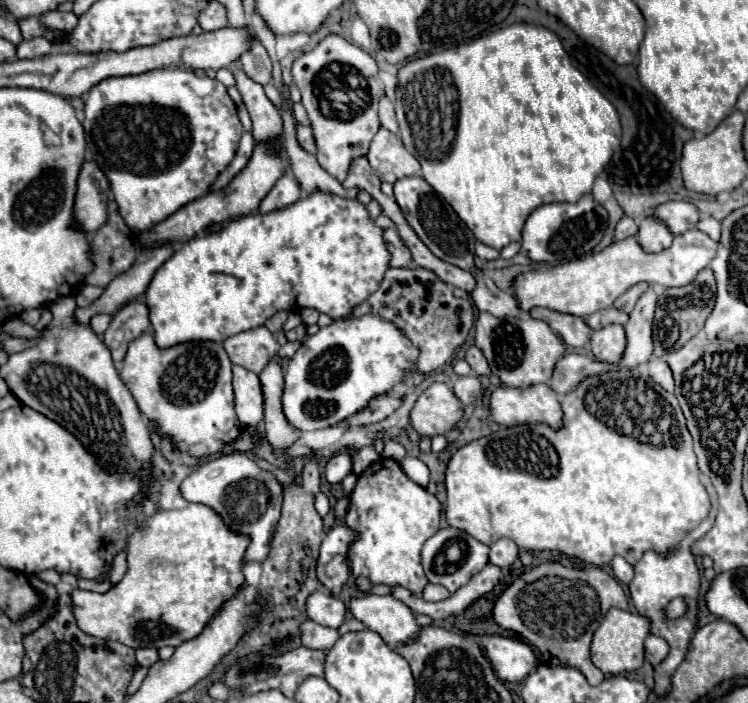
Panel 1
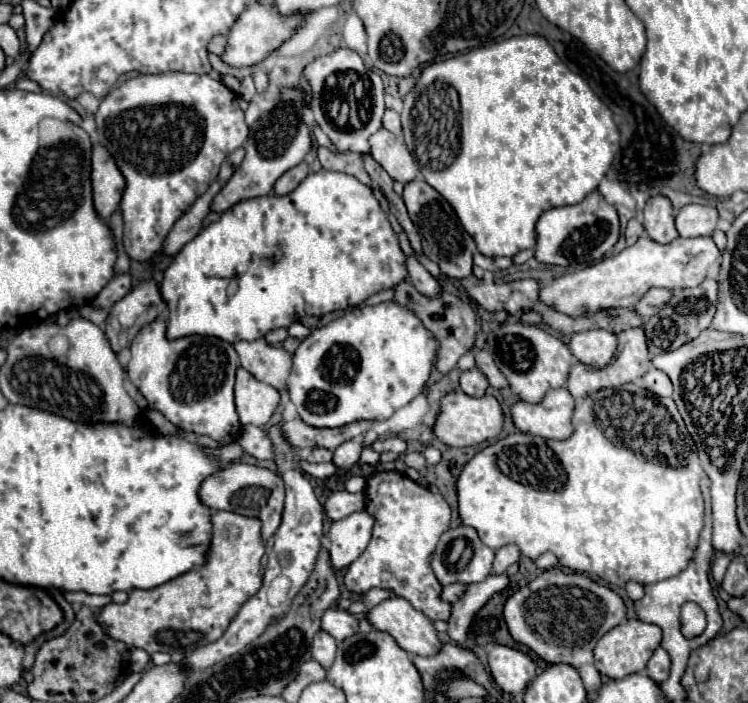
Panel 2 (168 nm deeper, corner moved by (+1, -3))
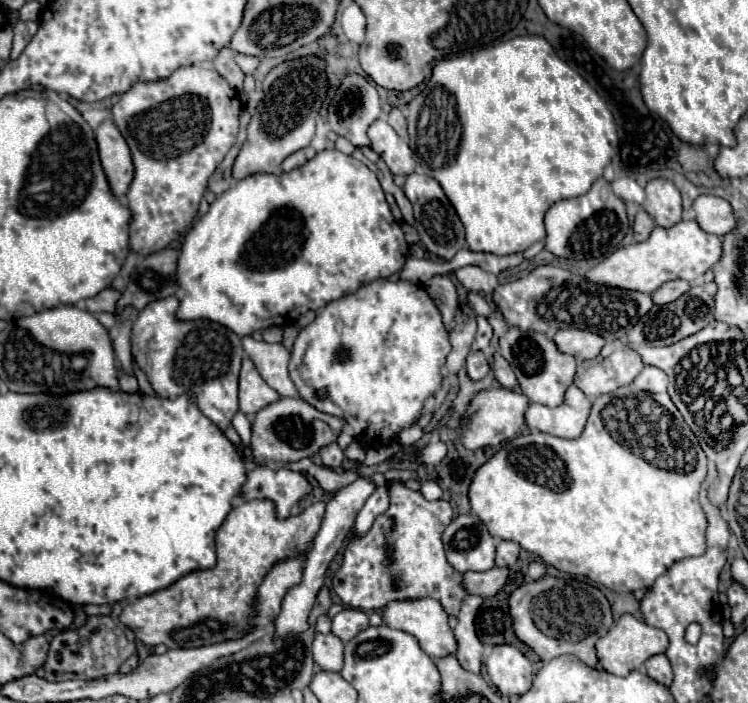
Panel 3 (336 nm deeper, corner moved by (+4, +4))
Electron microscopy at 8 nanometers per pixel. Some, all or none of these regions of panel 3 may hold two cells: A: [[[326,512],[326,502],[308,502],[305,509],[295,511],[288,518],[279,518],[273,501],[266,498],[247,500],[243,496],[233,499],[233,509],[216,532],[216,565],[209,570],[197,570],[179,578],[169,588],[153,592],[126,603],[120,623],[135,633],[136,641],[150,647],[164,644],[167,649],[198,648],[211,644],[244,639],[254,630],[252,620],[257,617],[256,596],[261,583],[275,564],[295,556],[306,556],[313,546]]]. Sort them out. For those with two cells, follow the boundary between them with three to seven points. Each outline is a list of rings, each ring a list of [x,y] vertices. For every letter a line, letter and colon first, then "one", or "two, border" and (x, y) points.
A: one

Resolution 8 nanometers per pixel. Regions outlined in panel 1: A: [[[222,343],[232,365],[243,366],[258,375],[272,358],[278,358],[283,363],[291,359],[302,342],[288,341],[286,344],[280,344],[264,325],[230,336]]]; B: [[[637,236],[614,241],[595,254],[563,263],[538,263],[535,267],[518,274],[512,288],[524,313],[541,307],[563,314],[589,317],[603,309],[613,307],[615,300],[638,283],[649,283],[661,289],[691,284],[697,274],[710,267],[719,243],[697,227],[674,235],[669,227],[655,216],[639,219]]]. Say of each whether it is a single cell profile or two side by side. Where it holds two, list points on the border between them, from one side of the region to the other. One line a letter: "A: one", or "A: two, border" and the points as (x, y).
A: one
B: two, border (674, 235), (672, 242), (667, 247), (654, 252), (643, 249), (636, 240), (636, 236)

